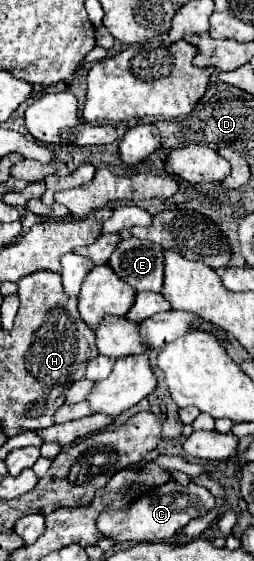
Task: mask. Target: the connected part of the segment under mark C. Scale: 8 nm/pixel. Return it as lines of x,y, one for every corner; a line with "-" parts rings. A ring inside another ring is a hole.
169,482
157,488
153,494
139,498
129,510
105,510
97,520
97,528
115,542
159,542
169,540
179,528
189,524
193,518
201,518
215,508
211,492
195,482
181,486

